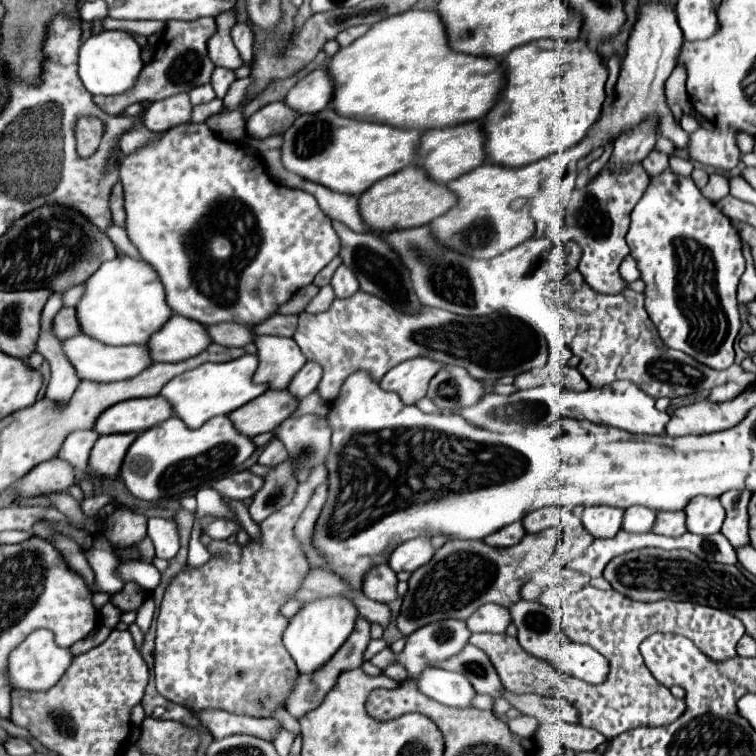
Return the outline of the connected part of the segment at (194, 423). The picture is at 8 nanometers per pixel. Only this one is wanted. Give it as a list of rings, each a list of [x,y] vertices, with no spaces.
[[[245,354],[237,360],[223,362],[223,364],[201,364],[189,372],[183,372],[181,376],[175,376],[163,390],[161,396],[167,398],[175,410],[175,414],[189,426],[189,428],[199,428],[213,416],[221,414],[231,414],[233,410],[241,408],[243,404],[251,402],[253,398],[261,396],[265,390],[269,390],[267,384],[255,384],[253,374],[257,370],[257,356]]]

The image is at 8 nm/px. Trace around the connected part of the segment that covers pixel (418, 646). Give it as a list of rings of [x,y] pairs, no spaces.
[[[441,620],[441,622],[433,622],[433,624],[427,624],[423,628],[419,628],[417,632],[413,632],[413,636],[407,638],[407,644],[403,648],[403,652],[395,654],[391,652],[391,648],[387,647],[371,658],[371,662],[385,670],[389,664],[401,664],[411,678],[417,678],[425,668],[433,668],[435,664],[439,662],[445,662],[453,656],[457,656],[457,652],[461,652],[461,648],[469,642],[469,636],[471,632],[465,628],[465,622],[463,620]]]

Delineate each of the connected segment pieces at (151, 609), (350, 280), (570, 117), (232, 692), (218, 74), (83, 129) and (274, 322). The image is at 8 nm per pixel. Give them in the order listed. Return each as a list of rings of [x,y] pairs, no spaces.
[[[149,597],[143,602],[138,609],[138,614],[135,623],[141,628],[145,634],[149,630],[151,622],[155,614],[154,598]]]
[[[341,264],[335,270],[333,280],[331,280],[331,286],[333,286],[337,298],[351,298],[359,290],[357,278],[353,276],[353,272],[349,272],[349,268],[345,268],[345,264]]]
[[[583,38],[535,40],[505,58],[507,88],[485,116],[487,158],[501,166],[525,166],[581,142],[599,118],[609,70]]]
[[[317,466],[307,482],[299,484],[291,504],[261,522],[261,544],[253,540],[247,546],[229,544],[225,540],[235,536],[241,526],[235,520],[221,518],[209,522],[203,532],[213,538],[209,544],[213,558],[201,568],[185,568],[165,590],[155,640],[157,690],[167,700],[191,712],[201,712],[197,714],[201,724],[215,738],[251,734],[271,742],[283,726],[277,718],[267,716],[285,706],[299,672],[283,646],[281,636],[289,618],[279,610],[297,594],[305,572],[309,572],[293,526],[311,500],[313,490],[325,482],[327,468]]]
[[[215,68],[213,70],[211,86],[213,86],[217,98],[223,98],[233,82],[235,82],[235,72],[233,70],[229,70],[229,68]]]
[[[91,116],[80,118],[75,127],[76,147],[79,156],[83,158],[90,157],[97,151],[101,132],[103,132],[103,122]]]
[[[273,314],[265,322],[261,322],[255,332],[257,334],[277,334],[277,336],[293,336],[297,328],[297,316],[281,316]]]

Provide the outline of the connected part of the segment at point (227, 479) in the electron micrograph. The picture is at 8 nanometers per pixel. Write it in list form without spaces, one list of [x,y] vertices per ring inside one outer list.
[[[235,472],[219,478],[217,482],[212,482],[211,486],[221,496],[245,500],[245,498],[251,498],[261,488],[261,476],[255,476],[251,472]]]

